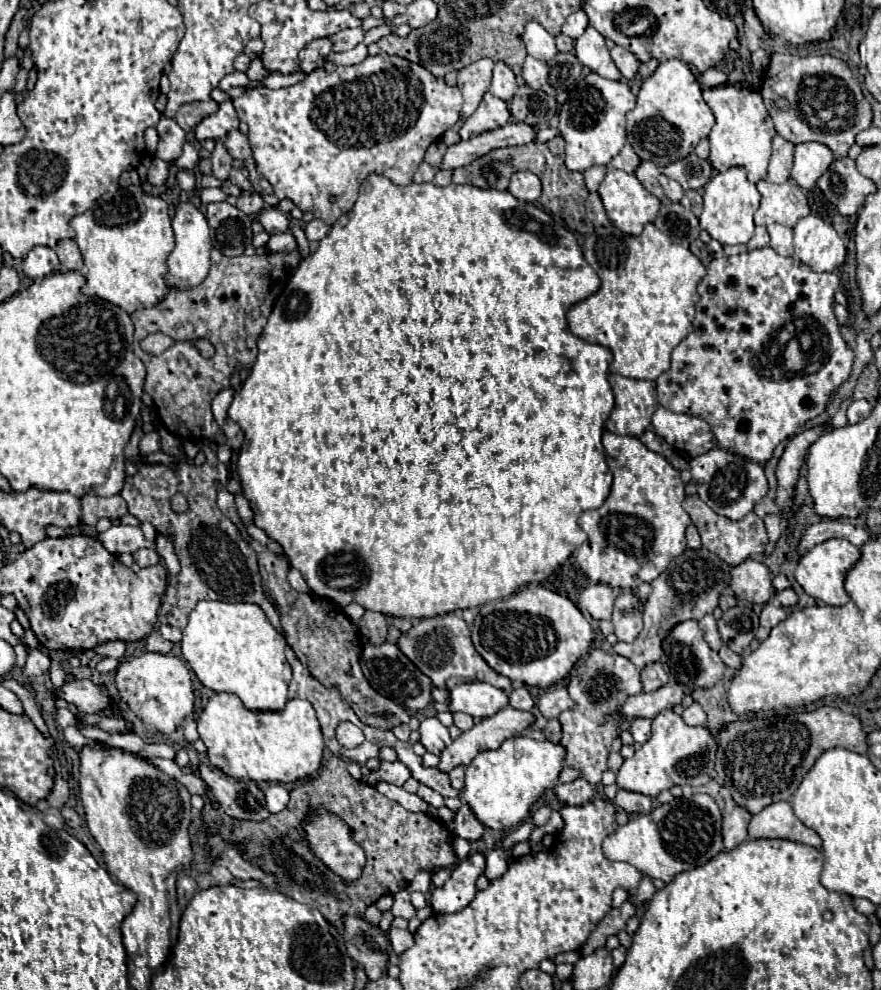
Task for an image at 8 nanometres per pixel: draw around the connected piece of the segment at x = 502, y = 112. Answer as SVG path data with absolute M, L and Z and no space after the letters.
M485 94L479 108L471 114L471 118L461 126L459 134L463 140L471 138L471 136L477 136L485 130L493 130L497 126L503 126L511 120L511 114L509 114L509 106L507 102L503 102L501 98L495 98L493 94Z

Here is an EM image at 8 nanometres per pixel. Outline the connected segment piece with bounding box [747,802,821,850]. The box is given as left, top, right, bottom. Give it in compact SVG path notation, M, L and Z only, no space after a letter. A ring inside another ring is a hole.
M775 802L773 806L767 806L751 818L747 830L751 840L785 838L821 850L819 834L797 820L789 802Z

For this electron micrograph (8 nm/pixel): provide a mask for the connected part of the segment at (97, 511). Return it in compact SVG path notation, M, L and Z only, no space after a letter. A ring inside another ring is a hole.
M85 494L81 498L81 506L83 506L83 522L89 526L95 526L99 518L119 520L127 514L127 504L121 496L103 498L103 496Z

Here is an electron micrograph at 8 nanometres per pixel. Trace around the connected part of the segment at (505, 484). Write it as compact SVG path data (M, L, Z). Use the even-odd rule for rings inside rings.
M369 174L367 180L359 188L359 198L357 198L355 206L331 226L331 232L319 242L319 248L309 258L301 260L299 268L291 274L287 286L279 294L277 302L273 306L273 312L257 340L257 346L259 346L257 362L253 364L245 384L235 394L235 398L229 406L229 418L235 420L245 432L245 442L241 446L239 460L237 460L237 474L241 478L243 496L249 500L249 506L255 514L255 518L253 518L255 526L265 530L265 534L269 538L273 538L275 542L279 542L283 546L283 552L287 554L291 566L303 574L305 582L317 596L329 598L329 600L337 602L339 606L357 602L365 610L381 612L385 616L401 616L401 618L409 618L409 620L431 618L437 614L447 614L453 610L463 610L463 608L479 606L485 602L493 602L499 598L507 598L525 584L543 582L557 566L561 566L571 556L571 552L575 548L579 548L587 540L587 534L579 528L577 520L585 510L599 508L605 502L613 482L613 476L605 462L605 450L601 446L603 428L613 410L613 392L607 382L609 364L613 360L613 354L605 346L589 344L589 342L581 340L579 336L571 334L567 328L567 320L565 320L567 310L573 304L595 294L599 290L599 286L601 286L601 280L593 272L593 268L587 264L575 236L563 224L555 222L537 204L517 200L507 190L481 190L481 188L463 186L463 184L435 186L433 182L423 182L423 184L411 182L409 186L397 186L381 174Z

